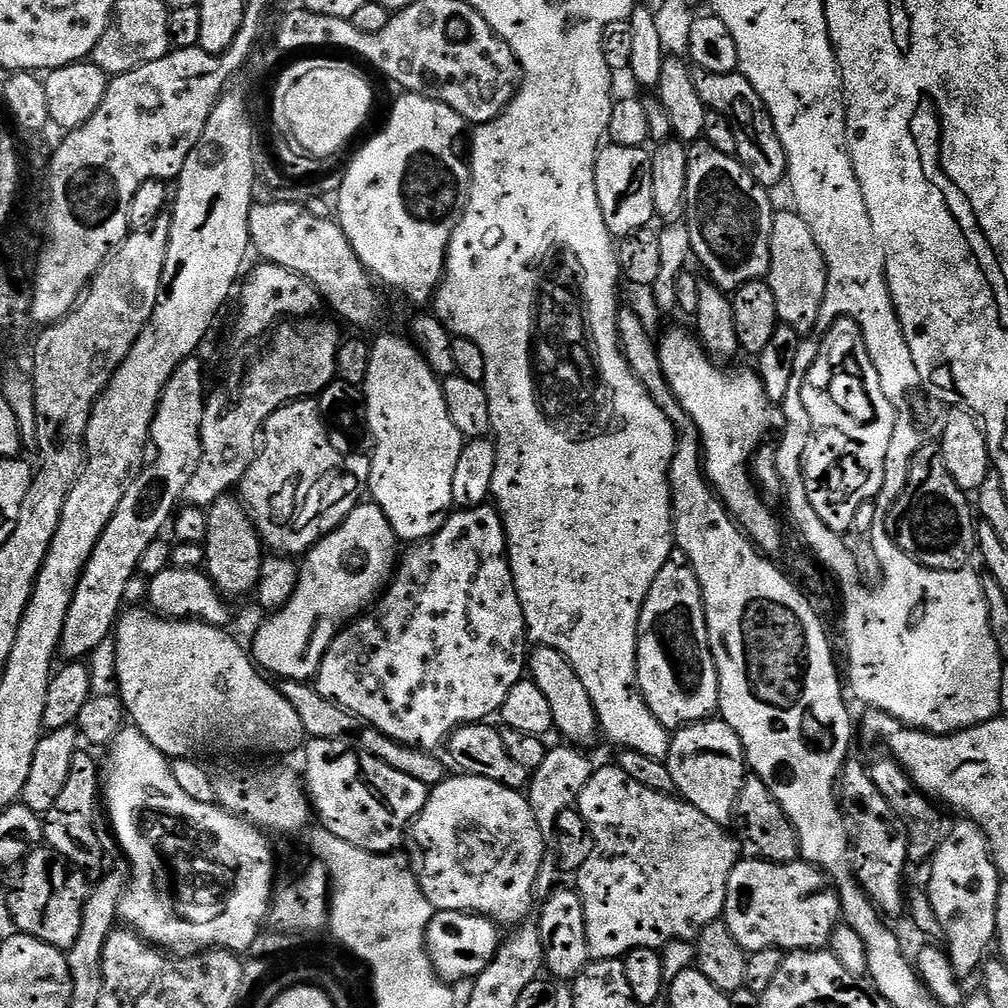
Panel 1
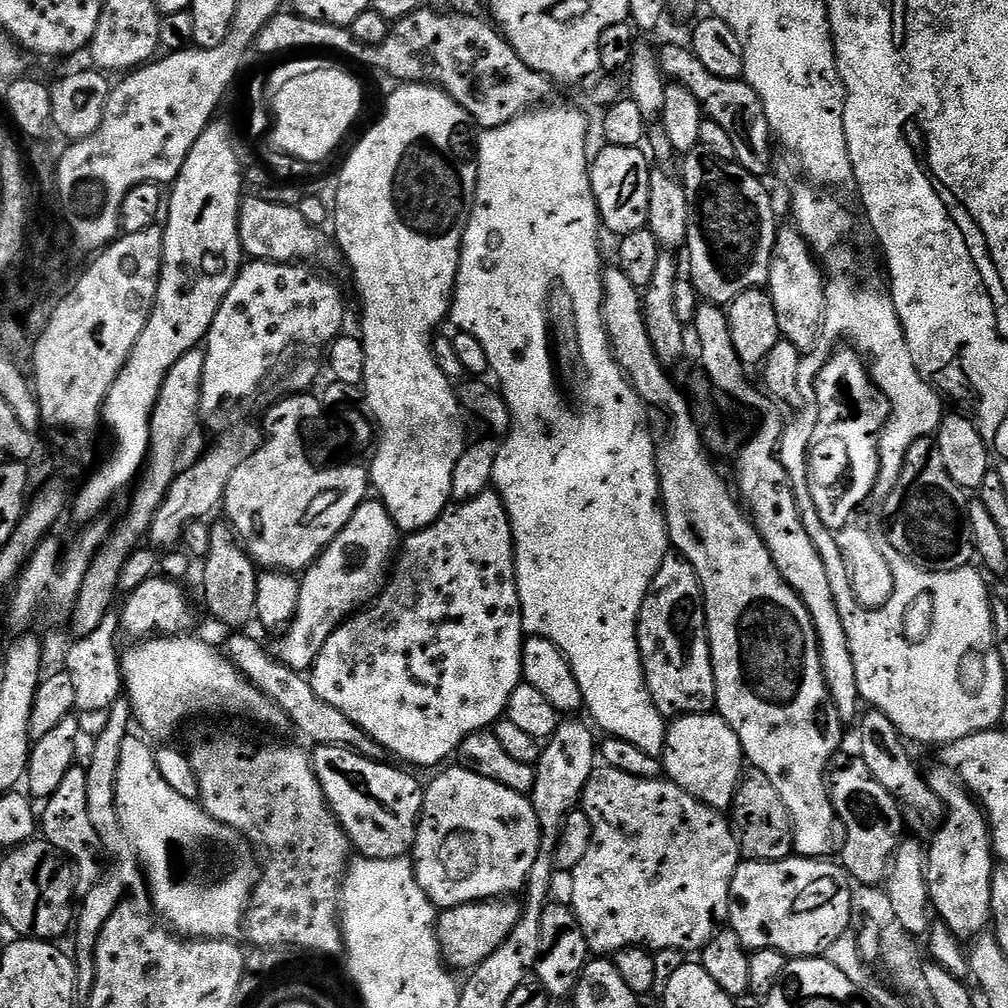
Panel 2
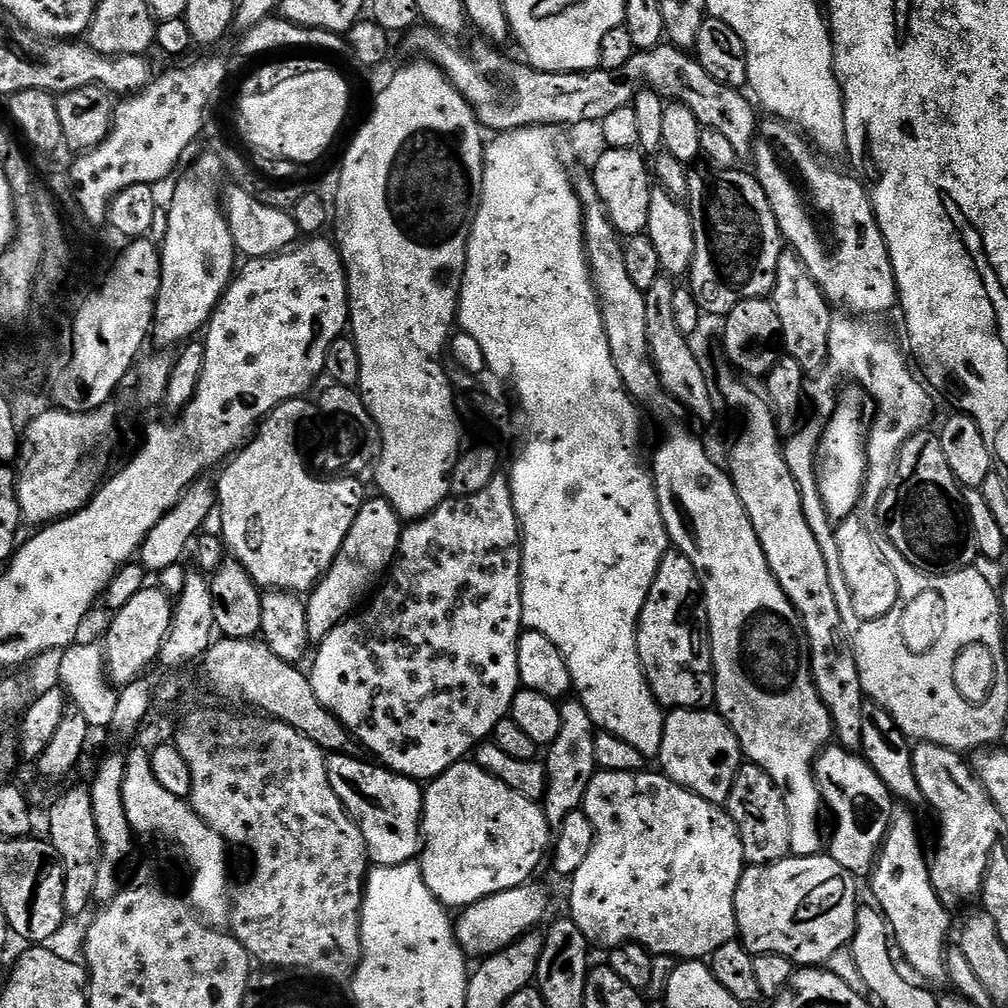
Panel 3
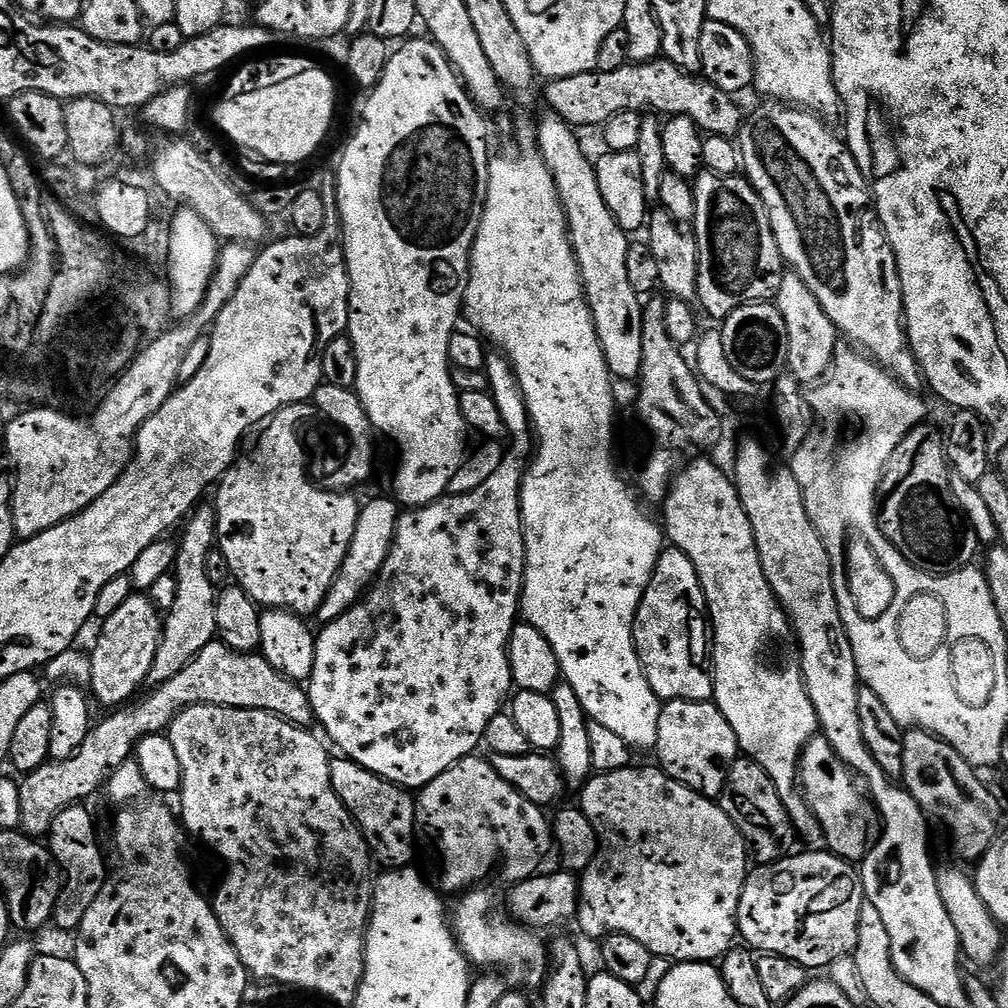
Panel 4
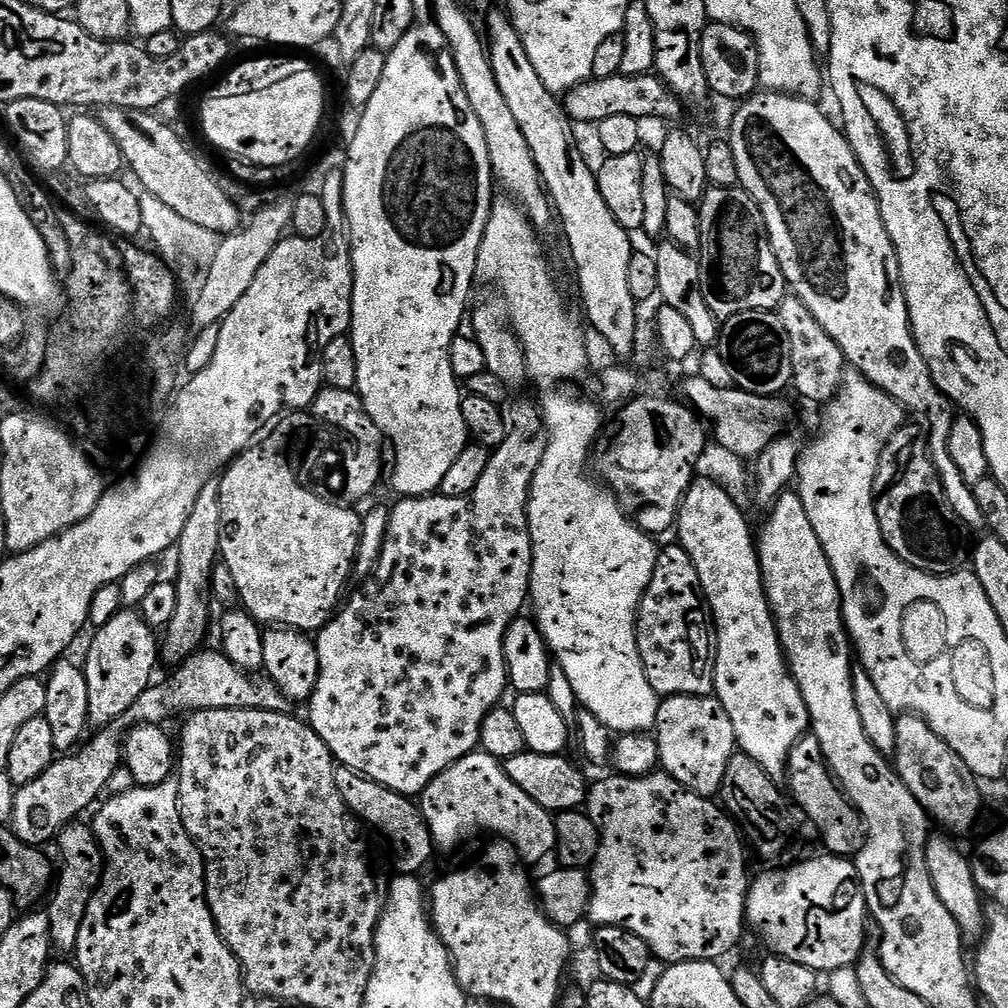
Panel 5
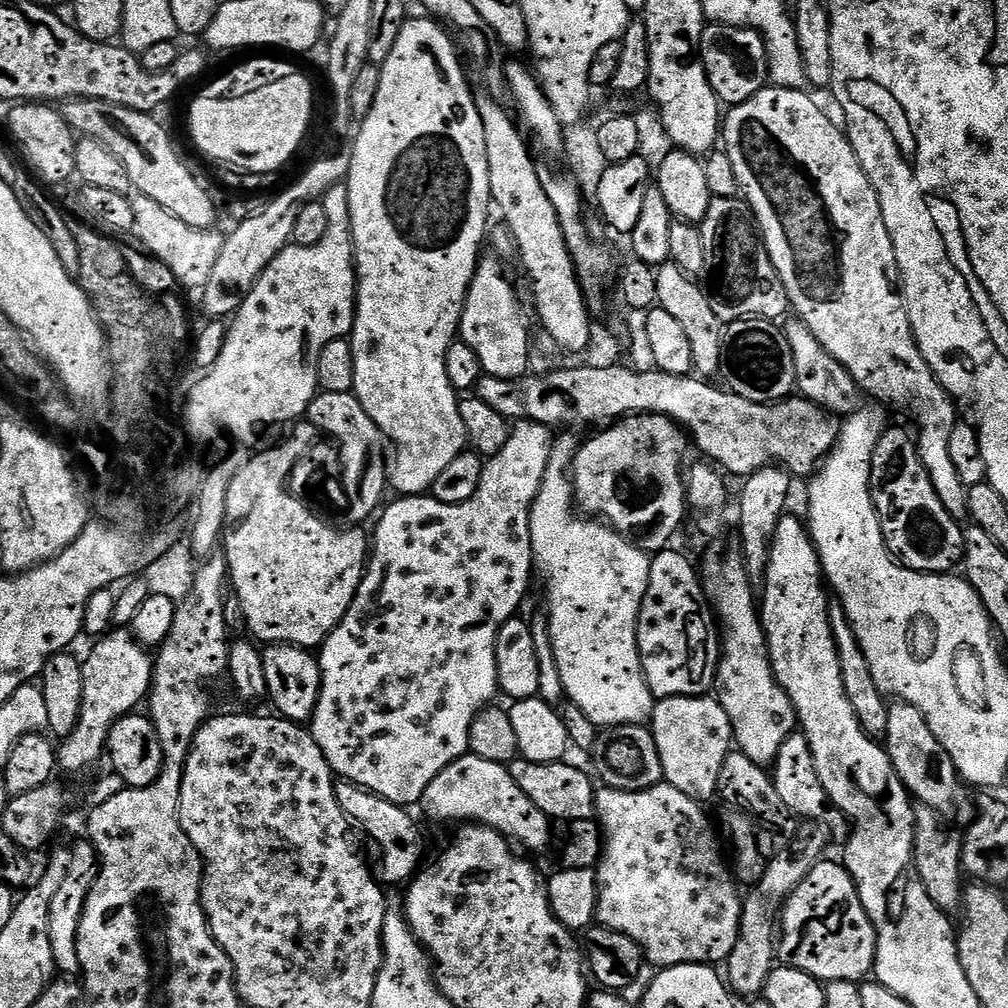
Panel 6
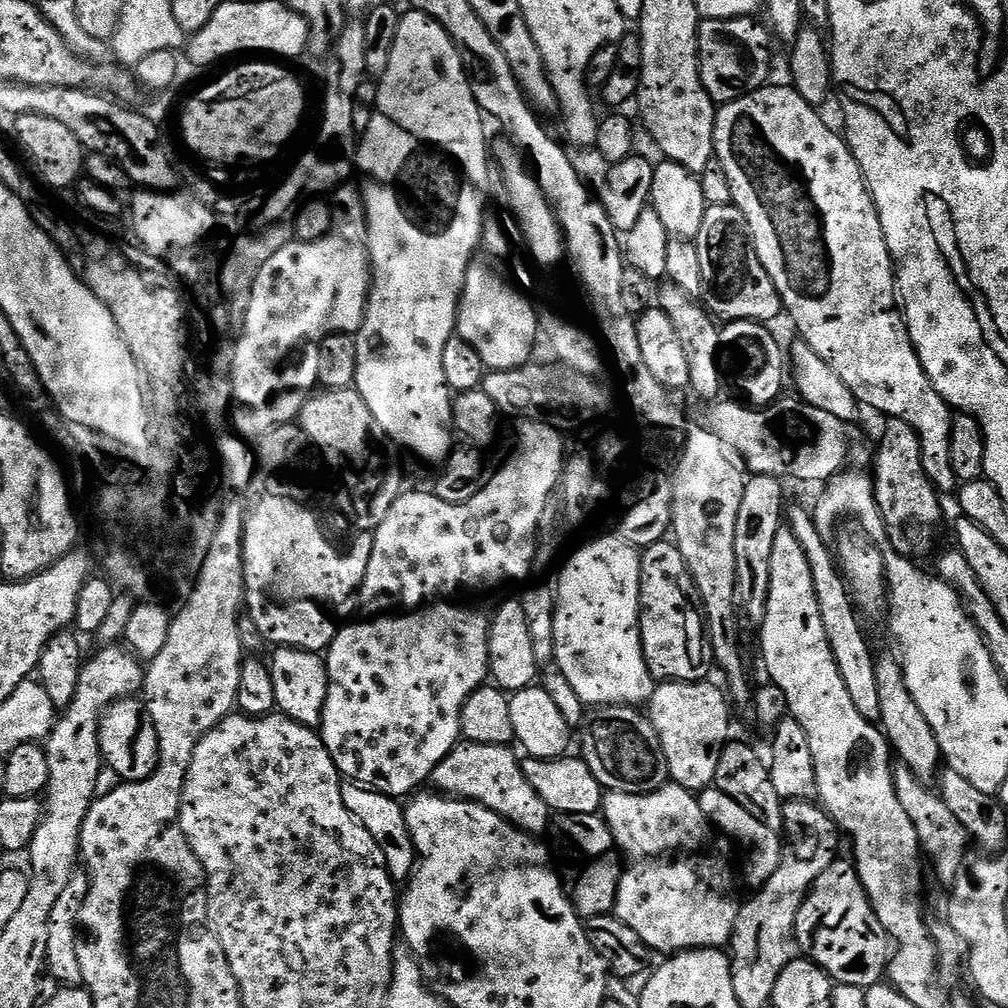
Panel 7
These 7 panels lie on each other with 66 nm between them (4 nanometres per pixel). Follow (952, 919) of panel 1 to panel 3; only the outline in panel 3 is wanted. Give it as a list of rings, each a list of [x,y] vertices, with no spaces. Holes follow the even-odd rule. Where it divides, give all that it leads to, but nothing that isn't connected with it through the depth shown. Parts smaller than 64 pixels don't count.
[[[917,743],[912,750],[914,778],[918,780],[918,790],[924,796],[924,804],[932,807],[940,815],[940,841],[936,844],[936,853],[931,853],[928,873],[930,882],[945,908],[955,910],[968,899],[979,897],[980,887],[986,874],[986,862],[990,854],[998,847],[996,840],[1000,836],[1002,817],[998,806],[972,770],[972,765],[961,753],[943,748],[937,744]]]

